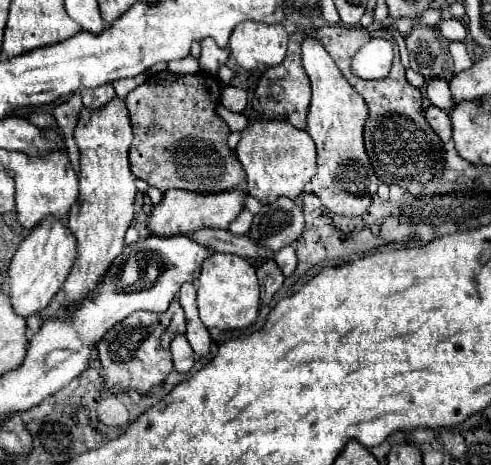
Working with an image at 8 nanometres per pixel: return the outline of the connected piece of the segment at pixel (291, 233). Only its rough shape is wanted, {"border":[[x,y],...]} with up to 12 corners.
{"border":[[288,197],[262,205],[248,237],[268,251],[292,245],[304,229]]}

